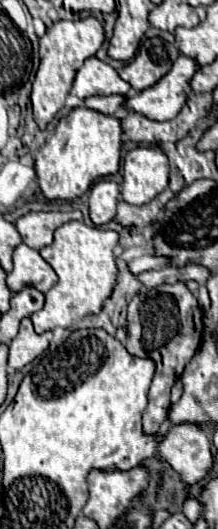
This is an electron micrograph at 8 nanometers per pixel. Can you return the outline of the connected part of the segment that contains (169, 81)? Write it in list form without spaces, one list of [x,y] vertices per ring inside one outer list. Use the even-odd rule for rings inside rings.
[[[180,55],[174,63],[172,71],[156,83],[156,87],[148,87],[148,91],[140,91],[136,95],[128,95],[128,109],[146,115],[148,119],[168,121],[174,119],[184,107],[186,99],[192,95],[190,79],[200,69],[200,65],[186,55]]]

